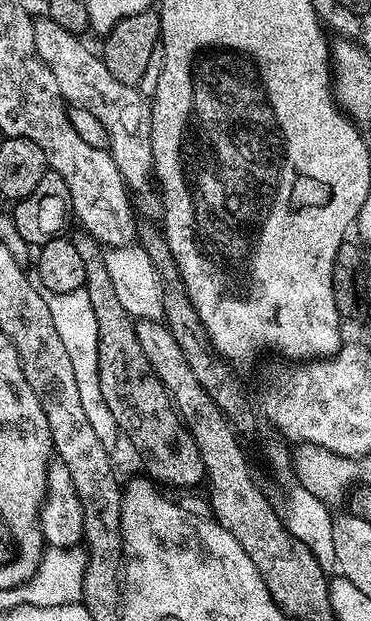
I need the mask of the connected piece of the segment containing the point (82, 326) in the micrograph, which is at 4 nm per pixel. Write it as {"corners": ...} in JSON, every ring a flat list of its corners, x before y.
{"corners":[[84,288,64,294,44,293,43,299,45,304,49,304,53,325,61,335,65,349,69,351,69,361,73,364,73,372,77,376,77,393,81,396,85,417,89,419,93,432,97,432,97,440,101,440,108,448,114,447,115,437,118,439,121,431,113,420,113,412,109,412,109,404,105,404,105,396,101,396,97,316,93,316,93,304,89,302,89,292]]}

